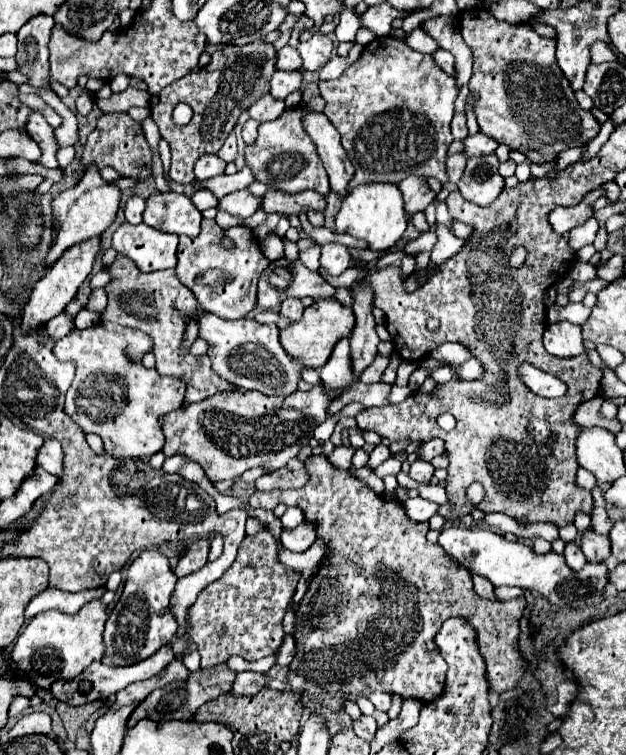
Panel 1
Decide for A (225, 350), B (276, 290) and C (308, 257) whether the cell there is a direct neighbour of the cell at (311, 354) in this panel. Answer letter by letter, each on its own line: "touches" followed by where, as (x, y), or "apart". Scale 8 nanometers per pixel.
A: touches (287, 352)
B: touches (323, 297)
C: apart

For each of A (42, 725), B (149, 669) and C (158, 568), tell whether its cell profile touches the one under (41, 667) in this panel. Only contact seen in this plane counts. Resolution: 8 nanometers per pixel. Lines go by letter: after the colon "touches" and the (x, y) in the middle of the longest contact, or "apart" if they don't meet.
A: apart
B: touches (76, 675)
C: touches (102, 638)

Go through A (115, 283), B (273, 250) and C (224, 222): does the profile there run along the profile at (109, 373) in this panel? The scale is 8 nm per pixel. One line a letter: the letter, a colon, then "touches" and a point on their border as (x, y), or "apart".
A: touches (132, 328)
B: apart
C: apart

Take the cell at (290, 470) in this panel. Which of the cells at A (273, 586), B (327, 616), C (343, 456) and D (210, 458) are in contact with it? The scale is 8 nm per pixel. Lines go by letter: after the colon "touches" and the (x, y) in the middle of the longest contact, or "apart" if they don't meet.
A: apart
B: touches (287, 488)
C: apart
D: touches (283, 466)

